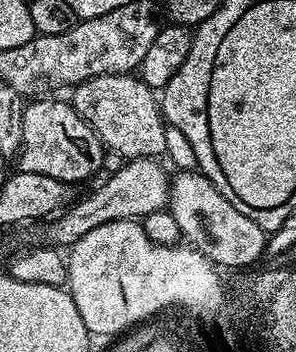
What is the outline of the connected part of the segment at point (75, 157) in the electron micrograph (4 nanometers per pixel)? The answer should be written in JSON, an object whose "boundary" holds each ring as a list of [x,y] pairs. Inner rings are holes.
{"boundary":[[[51,96],[36,97],[24,105],[25,132],[21,132],[18,169],[41,172],[41,176],[53,176],[53,180],[80,184],[102,168],[103,154],[105,155],[103,141],[97,132],[93,132],[91,125],[71,107],[70,101],[58,102],[55,98],[47,97]]]}

